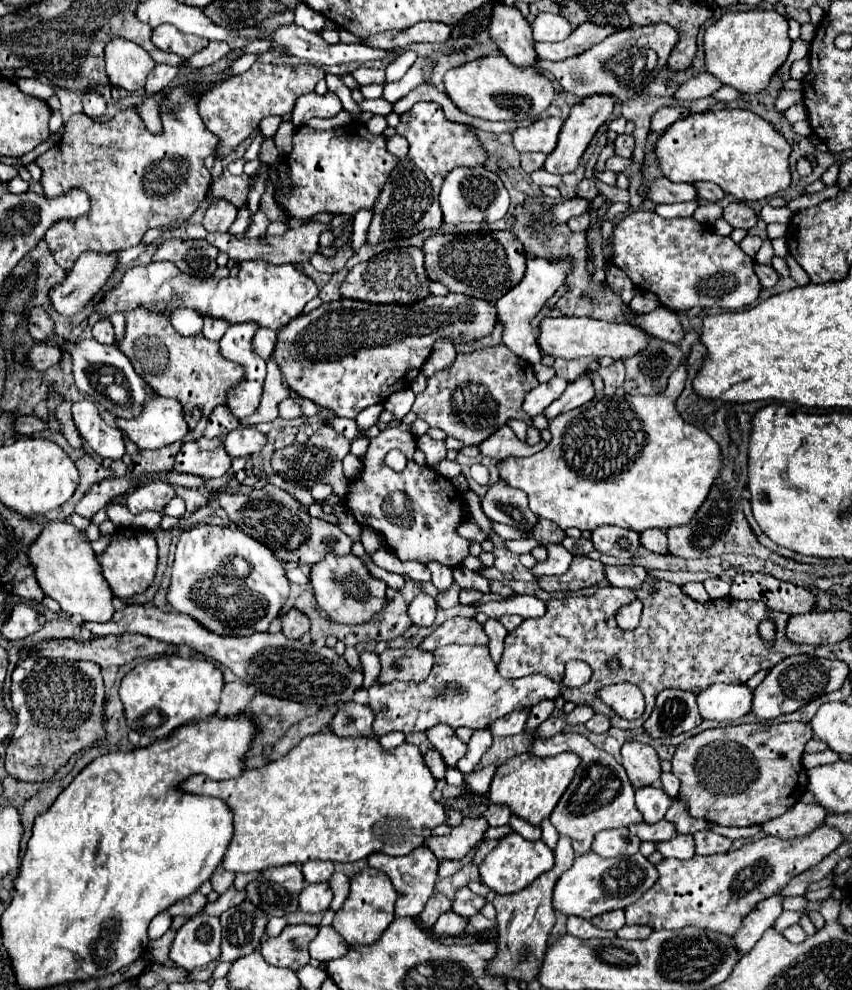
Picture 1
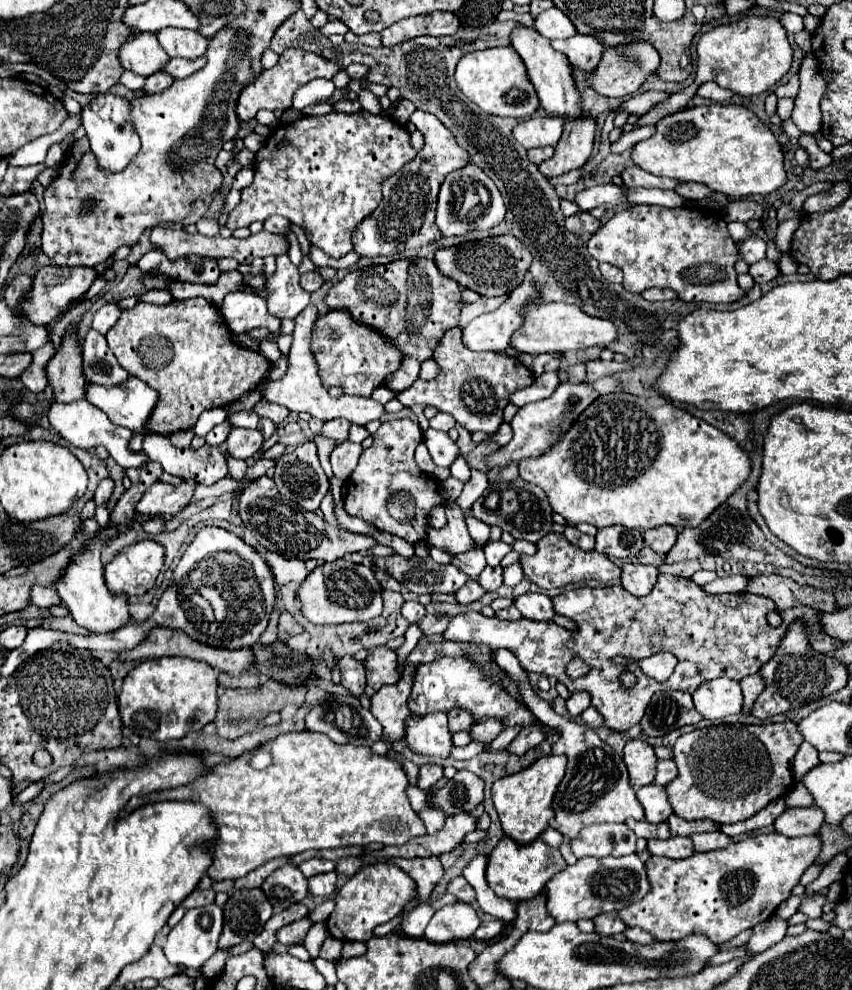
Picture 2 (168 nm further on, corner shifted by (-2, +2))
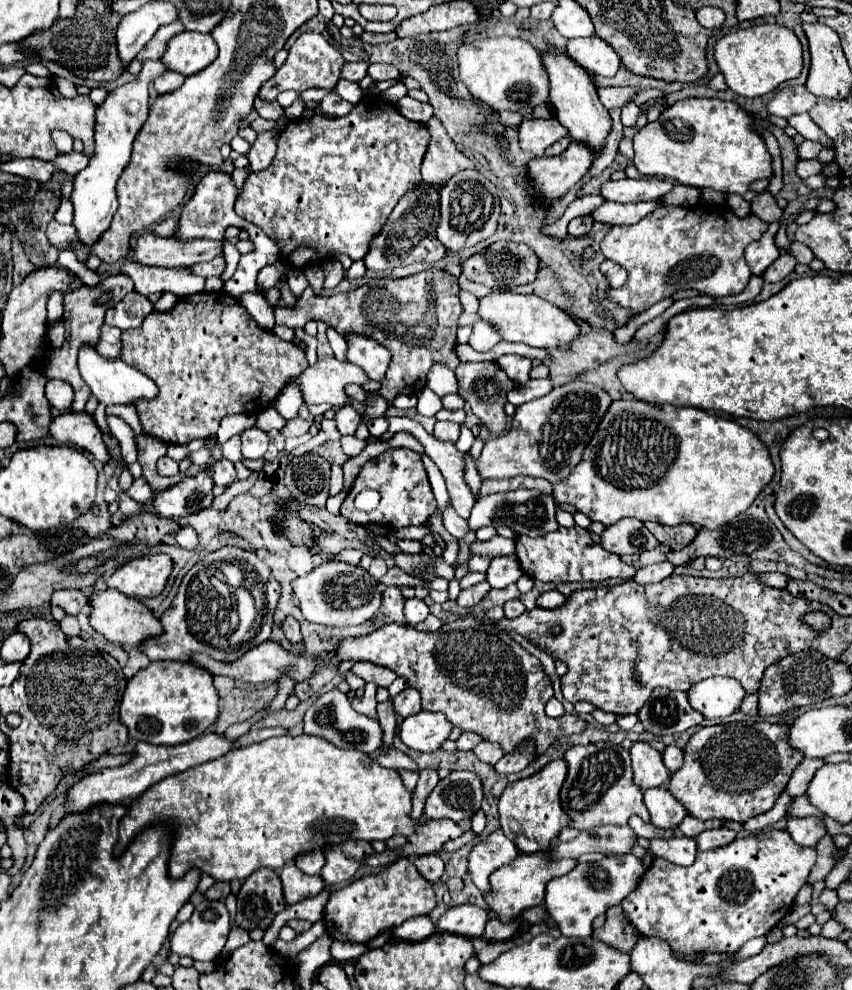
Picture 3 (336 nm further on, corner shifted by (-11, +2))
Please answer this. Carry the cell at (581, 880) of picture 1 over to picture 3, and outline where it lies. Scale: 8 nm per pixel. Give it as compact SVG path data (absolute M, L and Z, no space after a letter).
M634 854L606 856L600 862L578 864L570 874L548 882L544 904L564 936L578 936L578 938L590 936L592 920L604 914L610 906L620 904L630 892L634 892L644 874L646 874L646 864Z

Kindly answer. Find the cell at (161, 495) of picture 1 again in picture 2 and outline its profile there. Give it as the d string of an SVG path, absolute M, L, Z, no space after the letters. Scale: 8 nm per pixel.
M181 482L179 486L171 484L153 484L149 492L143 494L143 498L137 504L139 514L163 514L165 518L175 518L179 512L183 512L191 500L193 500L195 486L189 482Z

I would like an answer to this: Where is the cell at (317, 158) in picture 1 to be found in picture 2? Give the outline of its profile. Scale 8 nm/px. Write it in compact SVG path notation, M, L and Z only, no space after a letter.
M359 110L355 114L329 112L323 116L305 116L291 124L279 124L269 134L263 148L255 154L255 178L247 188L241 190L241 202L229 214L227 228L237 230L251 226L255 220L263 222L269 216L279 214L301 226L309 242L321 248L325 254L341 258L353 250L351 234L357 224L371 216L371 212L379 206L381 184L387 180L387 176L393 176L415 156L417 150L411 146L411 134L405 132L399 122L391 120L389 116L375 116L367 110Z

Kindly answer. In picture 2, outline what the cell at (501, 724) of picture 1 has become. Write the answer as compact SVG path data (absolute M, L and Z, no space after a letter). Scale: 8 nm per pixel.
M485 720L485 722L479 722L475 724L475 728L471 728L469 736L471 740L475 742L491 742L499 732L503 730L503 724L499 720Z

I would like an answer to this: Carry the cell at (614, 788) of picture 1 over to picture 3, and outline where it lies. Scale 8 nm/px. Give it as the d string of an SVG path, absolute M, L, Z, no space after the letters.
M594 742L588 746L572 746L564 758L568 762L568 776L560 790L560 798L562 810L572 820L572 828L588 830L600 824L624 826L634 814L638 814L644 822L650 822L650 814L642 802L642 790L634 784L632 778L630 752L620 744Z

